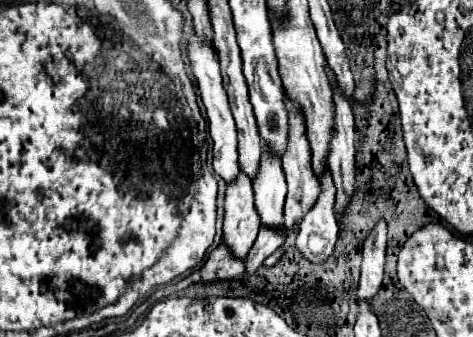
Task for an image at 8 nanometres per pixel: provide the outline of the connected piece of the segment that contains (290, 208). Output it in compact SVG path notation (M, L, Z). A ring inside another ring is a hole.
M285 97L285 105L289 107L289 147L287 153L283 155L283 171L287 175L287 199L285 199L285 227L293 229L295 225L301 223L303 215L315 205L321 187L317 177L313 175L313 169L309 167L309 141L305 139L305 119L301 119L301 111L297 111L297 107L293 107L293 103L289 103L289 99Z

